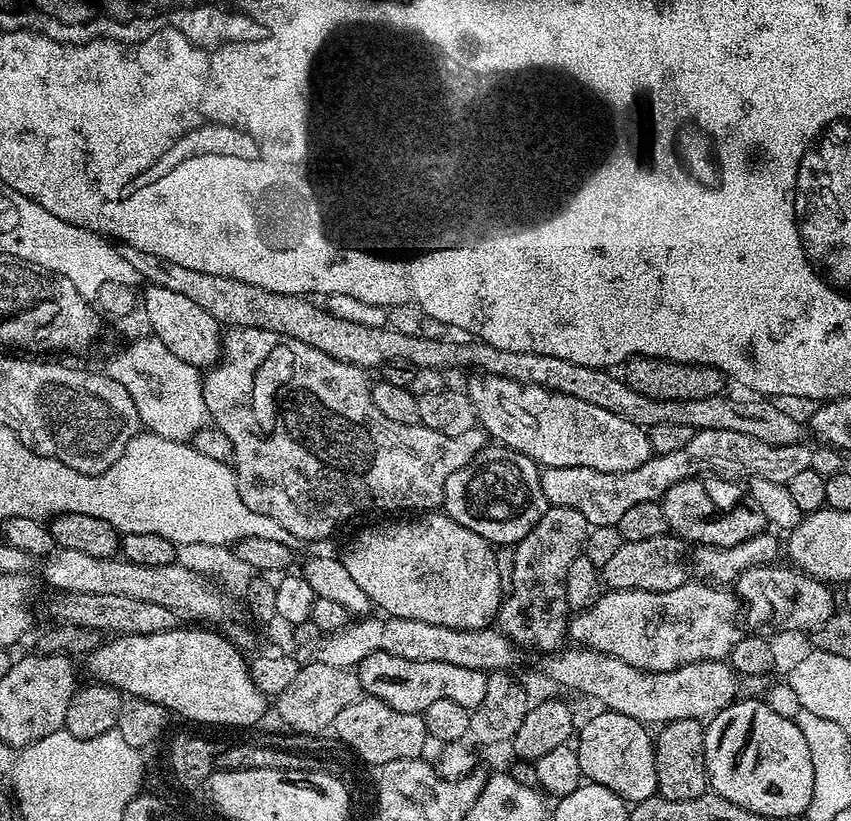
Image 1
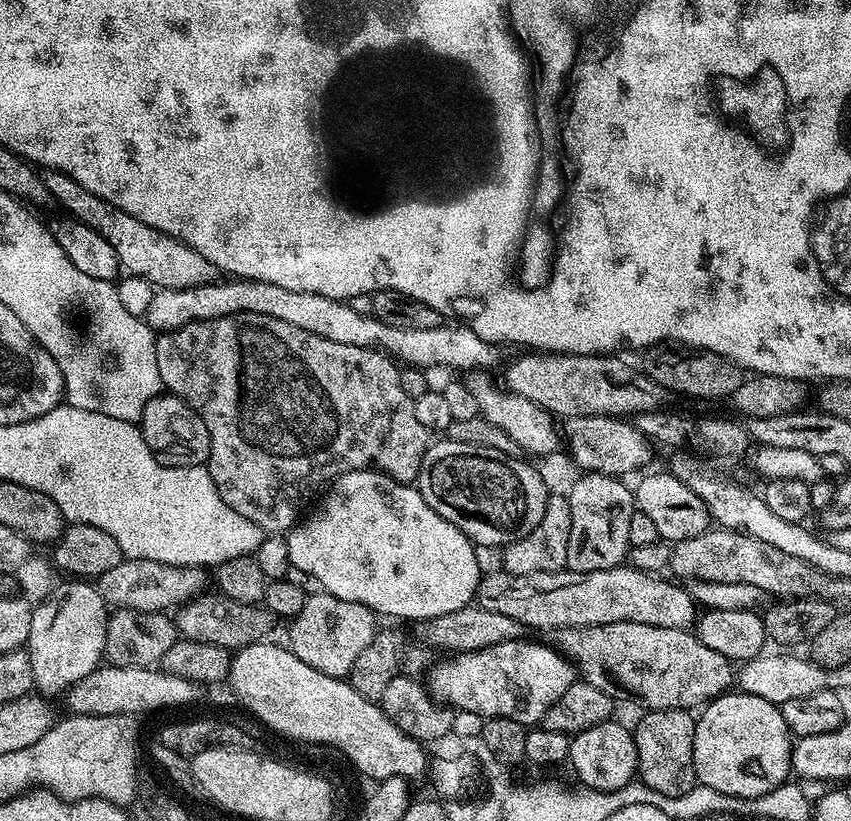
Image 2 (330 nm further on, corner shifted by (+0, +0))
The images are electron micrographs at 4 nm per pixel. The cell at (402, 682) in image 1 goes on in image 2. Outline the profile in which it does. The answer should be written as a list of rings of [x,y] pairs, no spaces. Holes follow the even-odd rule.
[[[529,638],[507,640],[496,646],[486,646],[477,652],[457,652],[449,655],[448,660],[437,659],[426,673],[426,687],[434,699],[453,709],[473,711],[483,718],[491,716],[508,716],[522,718],[528,726],[541,721],[551,704],[558,702],[568,687],[578,680],[578,669],[563,652],[557,650],[551,643],[535,644]]]

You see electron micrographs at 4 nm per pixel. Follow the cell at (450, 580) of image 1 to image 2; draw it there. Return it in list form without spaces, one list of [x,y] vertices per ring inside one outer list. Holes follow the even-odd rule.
[[[363,468],[357,472],[343,472],[341,476],[331,481],[327,491],[323,493],[323,496],[325,495],[324,501],[322,501],[309,516],[307,513],[307,515],[287,533],[292,567],[302,570],[313,581],[317,580],[317,582],[320,583],[317,585],[319,585],[323,591],[328,592],[331,596],[342,598],[346,602],[364,604],[381,617],[402,616],[415,621],[434,618],[438,614],[448,614],[450,610],[466,608],[469,604],[473,603],[476,589],[479,588],[482,579],[480,560],[476,557],[476,552],[478,552],[477,545],[473,544],[466,534],[462,534],[462,530],[458,530],[453,524],[446,522],[446,518],[442,518],[437,514],[422,498],[419,488],[410,484],[400,484],[394,478],[385,476],[382,472],[374,472]]]

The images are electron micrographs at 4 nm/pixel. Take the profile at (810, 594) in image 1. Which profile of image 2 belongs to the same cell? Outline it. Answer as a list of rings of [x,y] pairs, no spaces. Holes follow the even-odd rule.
[[[621,566],[597,572],[535,572],[510,574],[497,570],[483,577],[475,599],[481,608],[514,618],[525,629],[580,628],[585,624],[642,622],[663,628],[691,629],[698,619],[698,605],[679,583],[670,584],[656,574]]]

